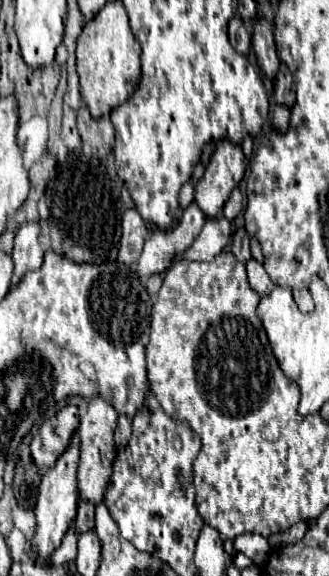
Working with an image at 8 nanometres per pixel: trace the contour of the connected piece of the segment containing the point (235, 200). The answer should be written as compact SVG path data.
M236 187L236 189L232 191L232 195L230 195L230 199L226 201L226 205L224 205L224 209L222 209L222 215L224 215L228 221L232 221L232 219L240 213L240 209L242 209L242 193L240 193L240 189Z

